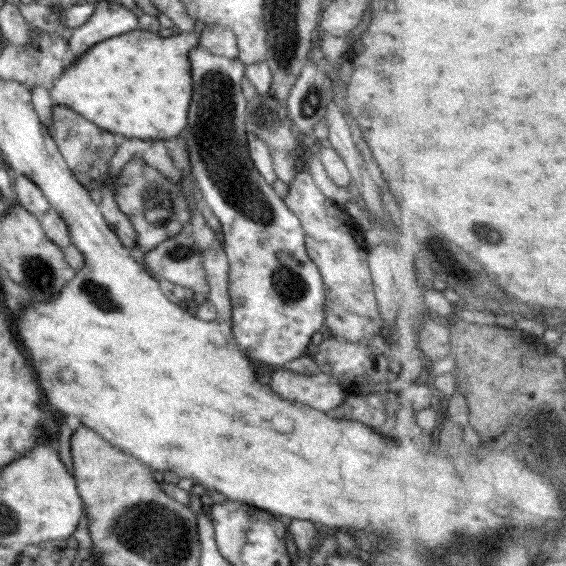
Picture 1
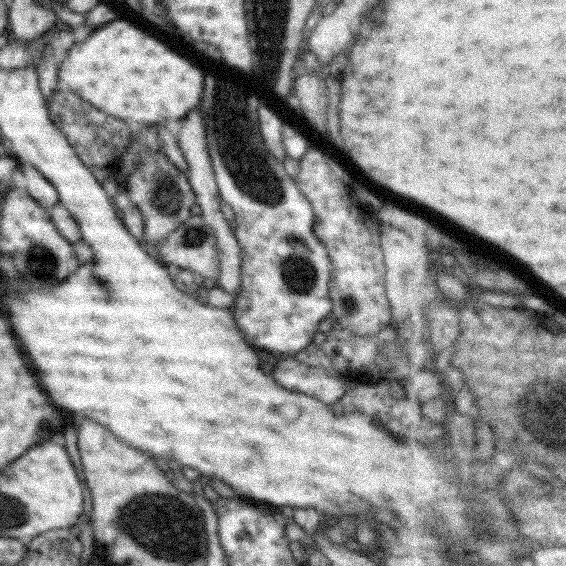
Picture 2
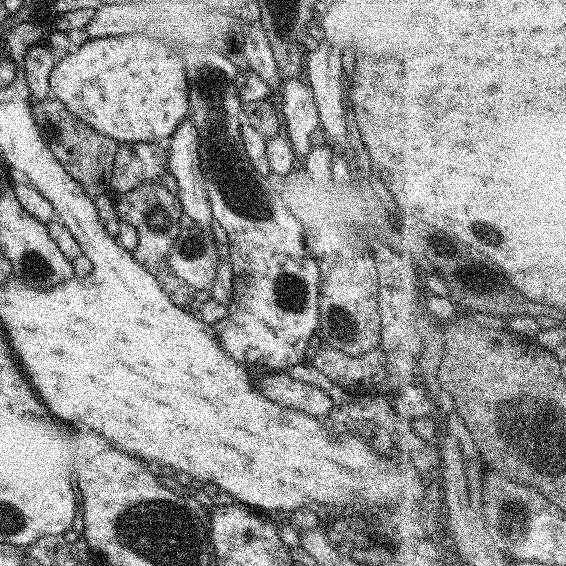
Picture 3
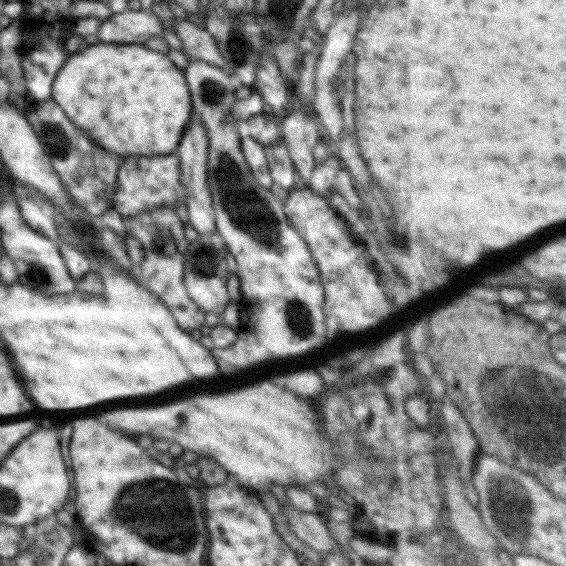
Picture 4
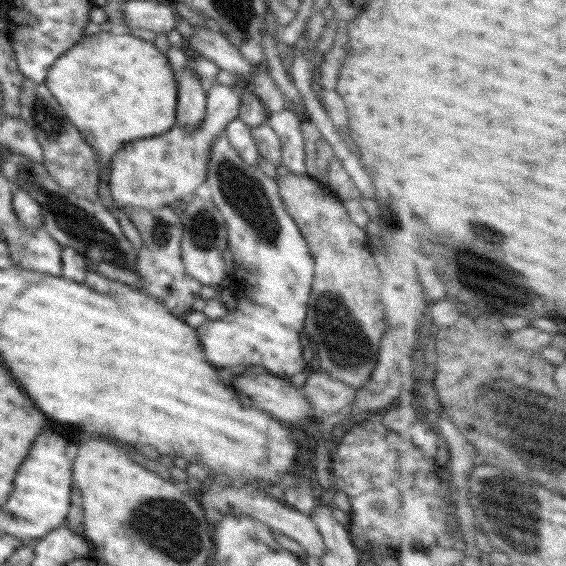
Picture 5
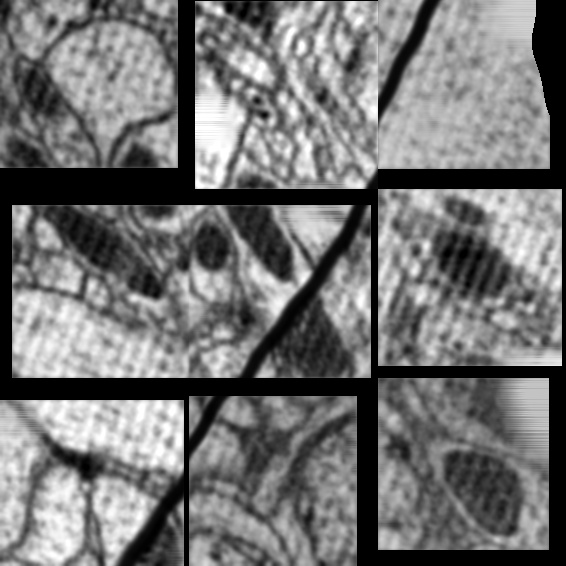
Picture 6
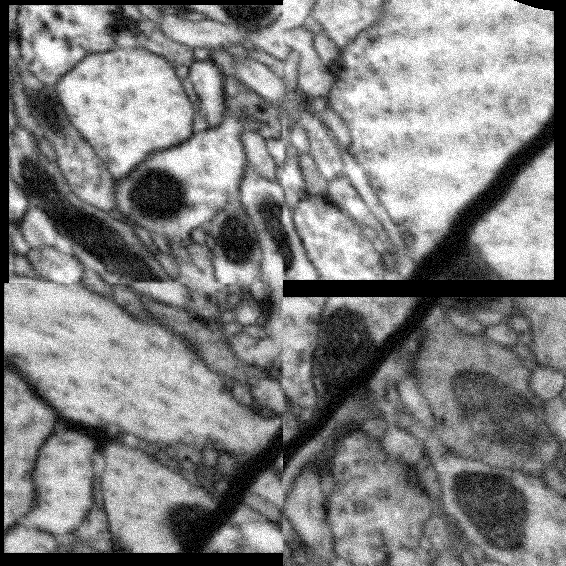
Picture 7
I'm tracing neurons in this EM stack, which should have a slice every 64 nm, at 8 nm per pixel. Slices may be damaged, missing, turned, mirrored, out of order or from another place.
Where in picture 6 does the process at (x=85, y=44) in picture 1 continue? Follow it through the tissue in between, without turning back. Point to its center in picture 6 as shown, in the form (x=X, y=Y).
(x=166, y=4)

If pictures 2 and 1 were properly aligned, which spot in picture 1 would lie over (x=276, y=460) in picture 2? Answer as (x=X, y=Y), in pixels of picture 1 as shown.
(x=271, y=468)

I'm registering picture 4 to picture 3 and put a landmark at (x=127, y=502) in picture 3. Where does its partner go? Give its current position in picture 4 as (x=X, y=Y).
(x=121, y=482)

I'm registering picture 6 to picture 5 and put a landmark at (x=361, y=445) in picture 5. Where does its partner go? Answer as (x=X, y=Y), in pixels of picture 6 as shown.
(x=324, y=454)

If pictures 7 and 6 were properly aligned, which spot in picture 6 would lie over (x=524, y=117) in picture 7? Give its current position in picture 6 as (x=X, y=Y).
(x=483, y=75)

